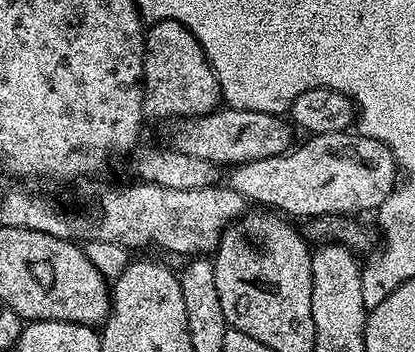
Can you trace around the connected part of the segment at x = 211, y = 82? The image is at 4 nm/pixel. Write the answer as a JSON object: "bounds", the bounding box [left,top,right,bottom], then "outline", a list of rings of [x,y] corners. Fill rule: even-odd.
{"bounds":[143,19,223,119],"outline":[[[161,19],[147,28],[145,41],[145,65],[143,75],[143,91],[146,94],[144,111],[147,116],[155,115],[158,119],[197,119],[199,115],[208,115],[219,110],[223,102],[219,81],[215,76],[203,47],[192,32],[182,22]]]}

